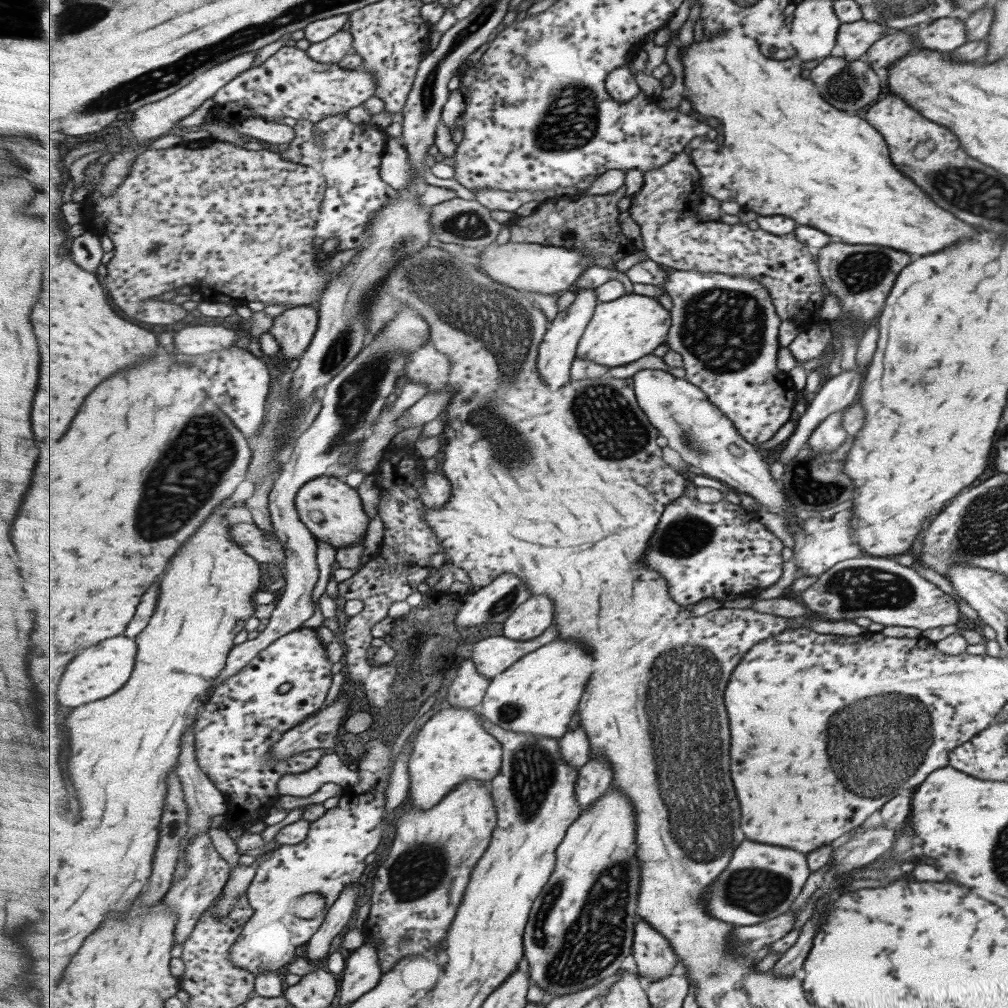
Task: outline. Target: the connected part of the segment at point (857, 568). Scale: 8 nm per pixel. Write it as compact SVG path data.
M861 556L837 562L823 574L812 578L812 581L807 585L807 590L802 592L801 598L802 603L807 606L807 611L813 612L815 616L819 616L818 618L823 620L851 621L858 616L863 616L863 618L882 624L884 627L901 626L917 628L919 631L955 624L961 614L954 597L945 594L937 586L923 579L911 567L902 566L890 557Z

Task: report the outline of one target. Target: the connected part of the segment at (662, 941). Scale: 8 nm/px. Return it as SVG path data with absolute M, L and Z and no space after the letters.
M643 918L636 923L634 936L633 957L645 983L673 975L679 960L670 939Z

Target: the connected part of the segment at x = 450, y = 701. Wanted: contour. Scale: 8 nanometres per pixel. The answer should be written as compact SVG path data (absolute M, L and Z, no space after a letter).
M469 658L453 680L446 704L459 708L481 707L490 684L491 678L479 674L475 662Z

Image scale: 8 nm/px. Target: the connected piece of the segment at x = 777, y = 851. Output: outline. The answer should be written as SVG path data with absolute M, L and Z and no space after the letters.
M745 840L735 850L726 873L717 882L713 882L711 892L707 894L707 913L720 921L737 926L755 926L755 924L777 918L785 914L795 904L795 900L799 898L799 894L805 888L807 878L811 878L811 874L815 874L809 867L807 855L802 851L793 850L791 847L759 844L759 842Z

